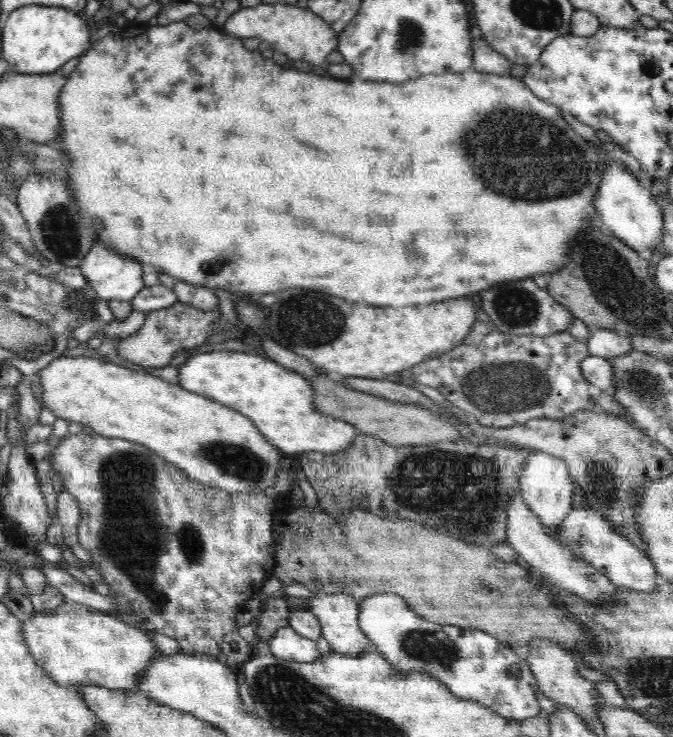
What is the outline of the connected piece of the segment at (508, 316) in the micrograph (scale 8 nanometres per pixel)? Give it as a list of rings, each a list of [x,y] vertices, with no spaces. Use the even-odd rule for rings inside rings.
[[[520,280],[520,284],[500,284],[500,288],[492,288],[492,292],[482,292],[482,310],[489,316],[489,322],[500,332],[516,336],[550,336],[556,332],[564,332],[572,324],[574,315],[564,308],[547,290],[538,288],[532,280]]]

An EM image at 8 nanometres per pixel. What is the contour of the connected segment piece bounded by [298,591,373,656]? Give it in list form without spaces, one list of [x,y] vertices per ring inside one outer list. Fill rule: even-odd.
[[[334,592],[330,595],[319,595],[314,599],[298,601],[300,606],[312,611],[320,621],[323,636],[334,653],[342,655],[360,655],[373,649],[371,640],[362,632],[359,625],[359,604],[352,596]]]

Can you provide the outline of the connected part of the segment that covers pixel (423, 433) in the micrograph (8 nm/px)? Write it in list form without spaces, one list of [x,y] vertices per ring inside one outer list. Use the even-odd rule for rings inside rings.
[[[318,368],[318,376],[313,377],[311,383],[312,388],[315,389],[315,408],[341,421],[351,422],[359,429],[359,434],[379,437],[380,440],[387,441],[391,445],[432,444],[463,439],[454,420],[450,420],[446,416],[436,416],[436,414],[432,414],[432,409],[428,409],[426,406],[391,401],[387,397],[349,389],[342,384],[336,384],[328,376],[328,372],[324,372],[322,368]]]

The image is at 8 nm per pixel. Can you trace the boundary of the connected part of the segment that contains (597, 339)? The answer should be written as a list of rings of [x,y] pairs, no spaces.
[[[598,329],[594,334],[588,334],[584,340],[590,355],[603,356],[604,358],[614,358],[622,356],[633,350],[632,341],[626,334]]]

